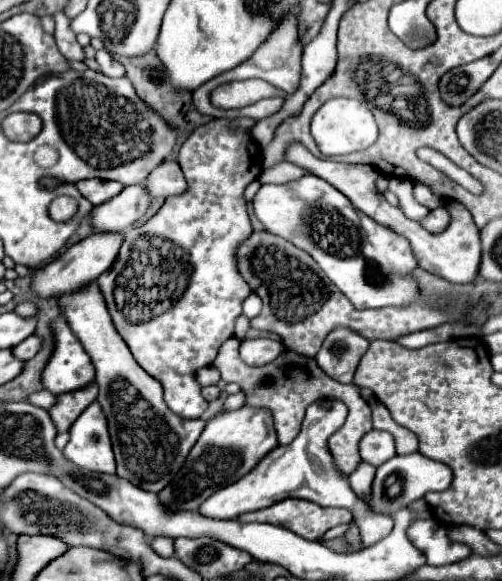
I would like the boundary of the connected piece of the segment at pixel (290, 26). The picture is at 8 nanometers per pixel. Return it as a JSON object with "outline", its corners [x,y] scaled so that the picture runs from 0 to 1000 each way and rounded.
{"outline":[[[568,29],[564,40],[540,57],[540,64],[532,67],[532,74],[524,74],[508,95],[480,108],[476,115],[404,143],[404,150],[388,153],[384,160],[384,177],[392,181],[392,188],[404,194],[404,198],[424,198],[424,201],[448,201],[448,205],[468,205],[468,201],[500,201],[508,208],[548,194],[560,181],[564,181],[564,167],[532,167],[532,170],[516,170],[512,177],[504,181],[492,181],[488,191],[436,191],[432,184],[420,181],[420,157],[432,150],[432,146],[444,146],[444,143],[460,143],[460,139],[472,139],[472,136],[524,136],[532,143],[540,143],[544,150],[552,150],[556,157],[564,160],[584,160],[592,143],[596,143],[596,122],[600,122],[600,95],[604,95],[604,81],[596,74],[596,64],[592,64],[592,33],[588,29]]]}

